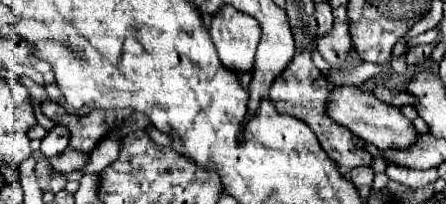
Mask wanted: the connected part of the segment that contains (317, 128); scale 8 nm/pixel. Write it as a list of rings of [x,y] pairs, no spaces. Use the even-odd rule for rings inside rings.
[[[298,51],[294,55],[294,61],[288,65],[286,73],[282,77],[278,77],[278,81],[274,81],[272,89],[270,89],[270,101],[274,103],[276,111],[278,113],[284,113],[284,115],[292,115],[300,121],[304,121],[312,131],[314,135],[318,137],[322,149],[326,151],[326,155],[338,163],[340,171],[346,175],[350,169],[354,167],[360,167],[360,165],[370,165],[372,163],[372,157],[358,149],[352,141],[352,133],[348,129],[344,129],[342,125],[338,125],[334,119],[328,117],[326,109],[328,109],[328,81],[324,79],[324,75],[316,69],[316,65],[312,63],[312,57],[308,51]]]

